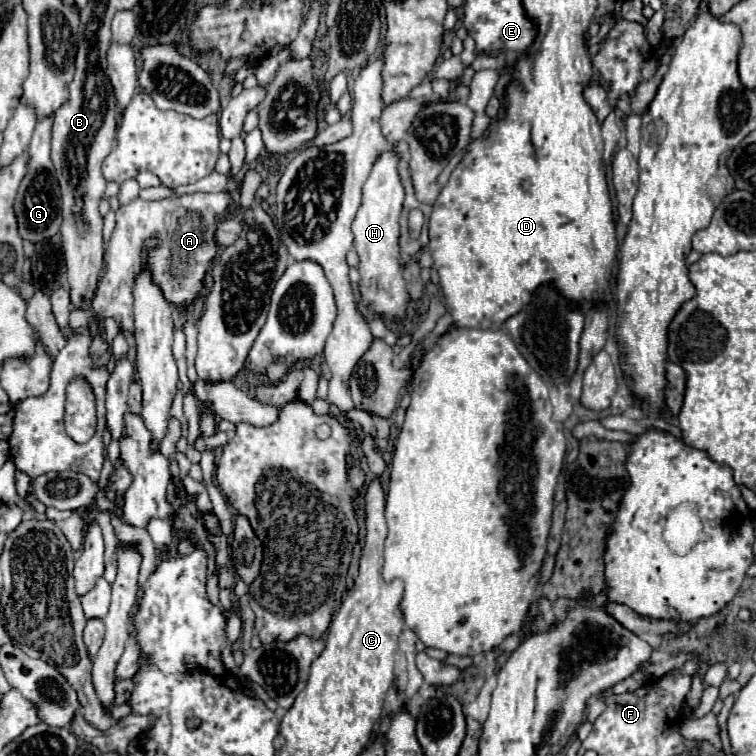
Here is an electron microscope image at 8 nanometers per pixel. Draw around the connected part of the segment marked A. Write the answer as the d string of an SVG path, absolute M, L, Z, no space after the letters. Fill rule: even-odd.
M196 192L186 196L174 196L166 200L146 202L134 200L116 210L116 226L106 242L104 250L104 278L98 286L98 294L92 300L92 310L98 316L114 318L118 328L124 334L134 332L134 282L142 272L142 266L150 266L150 274L162 294L166 294L166 302L176 308L188 308L200 296L204 286L204 276L210 270L212 260L218 252L216 242L216 226L228 214L232 206L232 196L228 192L208 194ZM146 238L158 238L158 246L146 254Z

